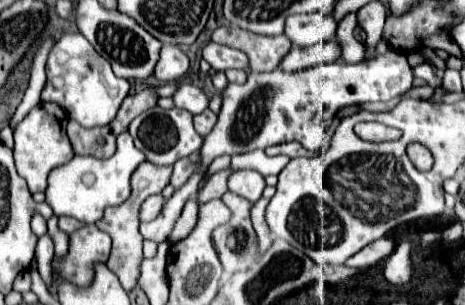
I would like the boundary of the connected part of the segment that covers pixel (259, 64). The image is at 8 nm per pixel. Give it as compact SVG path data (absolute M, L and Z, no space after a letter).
M221 26L213 32L213 42L237 48L247 54L249 66L247 72L271 72L279 66L281 56L291 48L285 36L259 36L237 26Z

